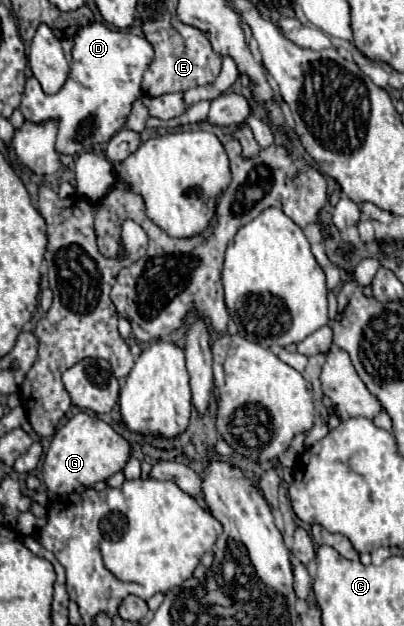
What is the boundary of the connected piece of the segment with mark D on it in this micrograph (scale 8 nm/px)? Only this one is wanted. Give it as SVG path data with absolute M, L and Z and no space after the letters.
M94 22L82 28L74 38L72 68L64 88L58 94L44 94L36 78L26 80L20 112L28 122L58 122L56 152L74 156L90 152L96 144L108 142L128 120L132 102L142 94L140 82L146 66L152 62L154 50L146 38L120 32Z

